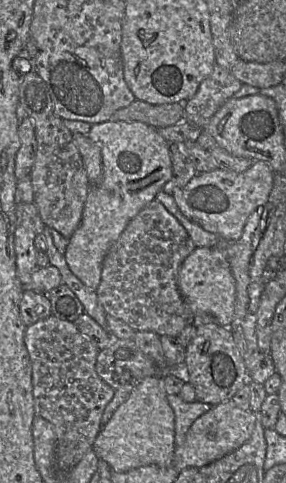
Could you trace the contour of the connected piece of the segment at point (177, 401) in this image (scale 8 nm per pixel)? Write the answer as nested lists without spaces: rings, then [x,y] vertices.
[[[167,395],[167,400],[174,411],[175,446],[181,446],[193,422],[213,406],[199,401],[188,403],[183,401],[179,395]]]

